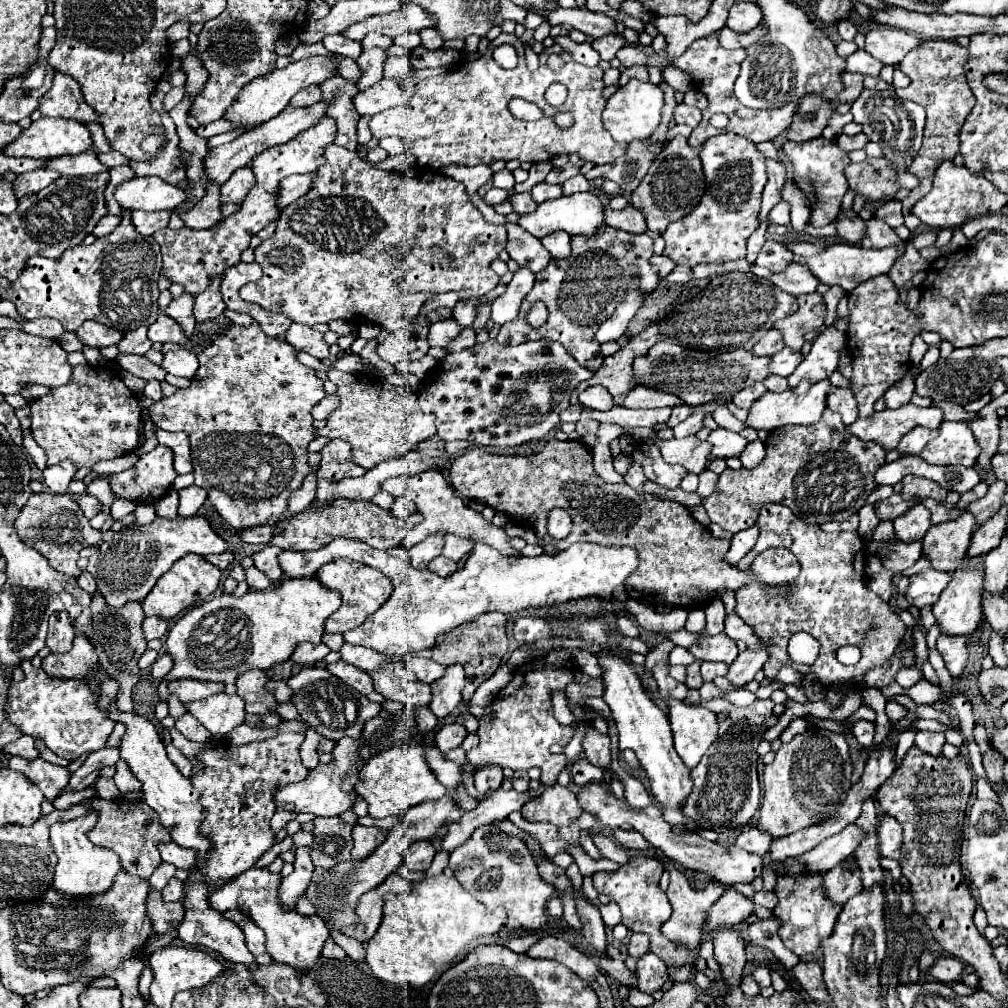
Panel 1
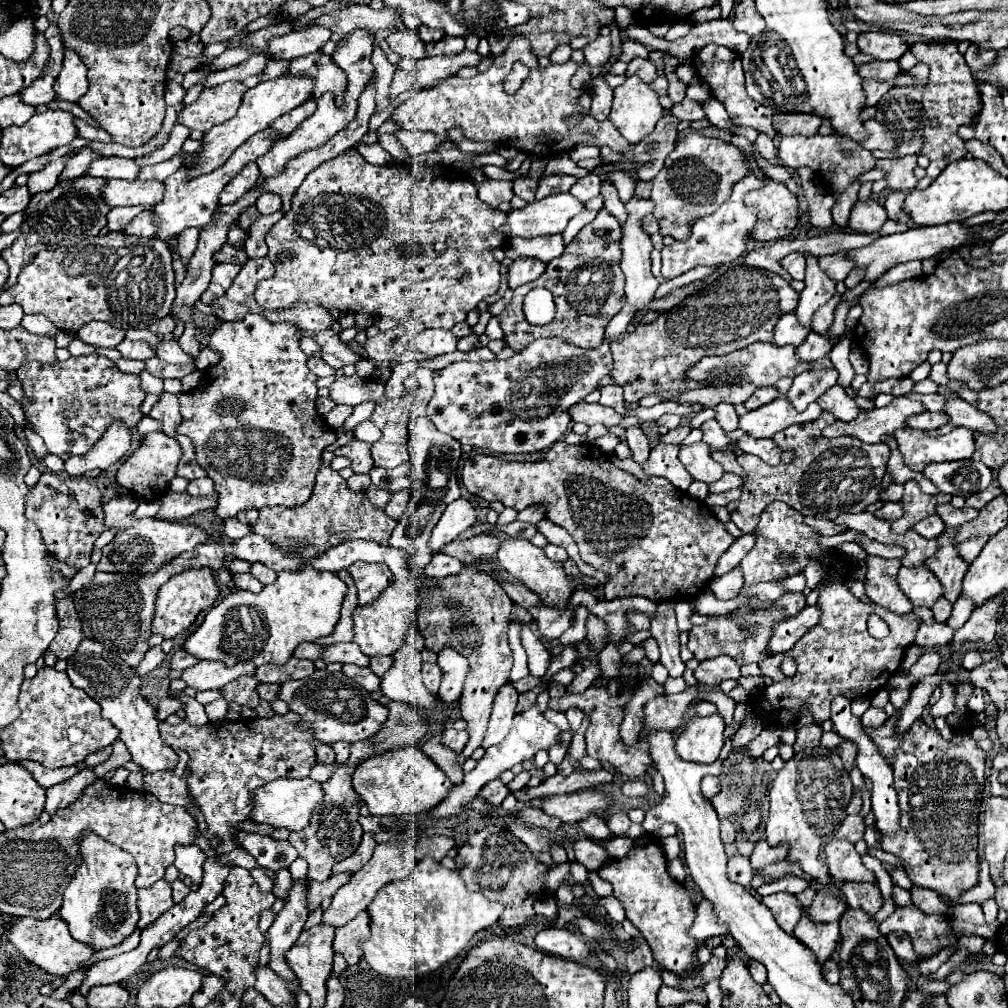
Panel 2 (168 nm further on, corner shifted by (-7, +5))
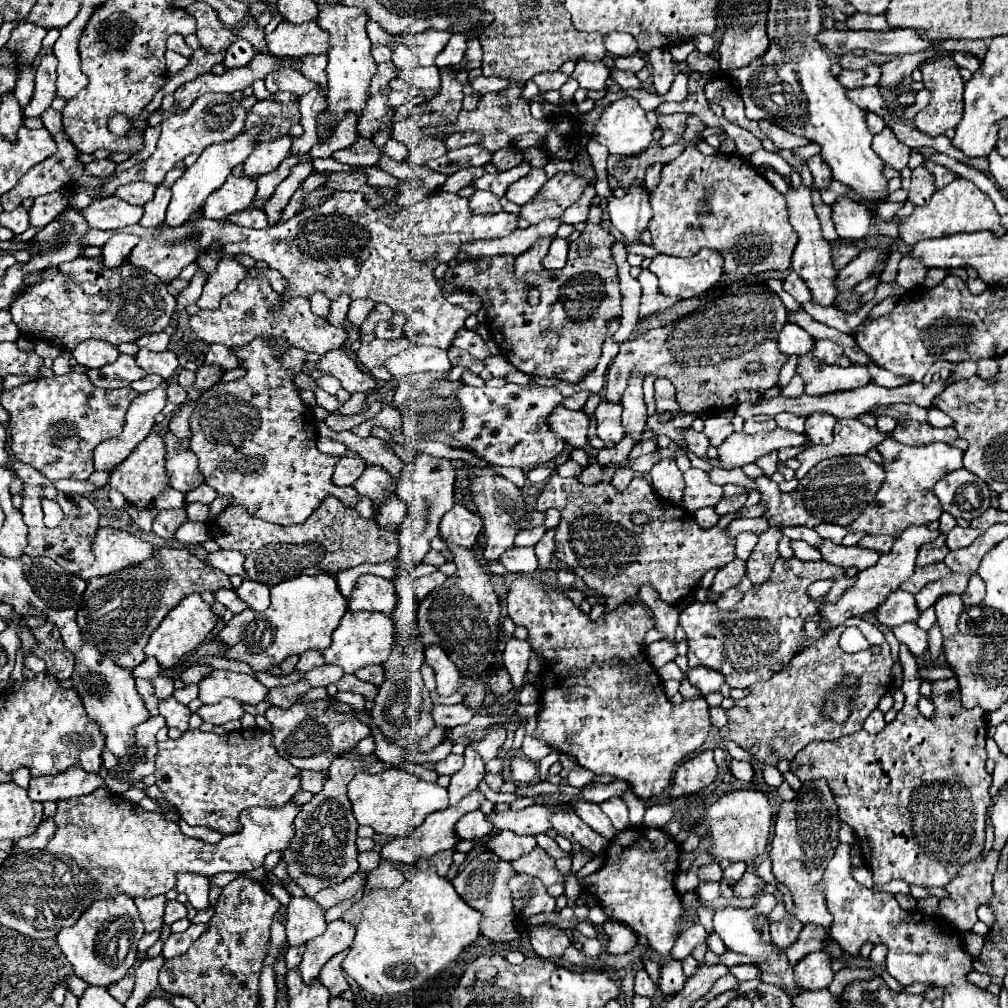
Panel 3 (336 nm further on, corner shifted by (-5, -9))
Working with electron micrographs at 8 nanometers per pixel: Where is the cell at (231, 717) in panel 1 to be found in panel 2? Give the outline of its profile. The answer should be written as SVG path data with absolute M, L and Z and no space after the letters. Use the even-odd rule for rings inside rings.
M164 697L160 701L160 705L158 705L158 717L160 717L160 721L164 721L168 715L176 713L178 709L184 709L184 703L180 699L176 699L176 697Z

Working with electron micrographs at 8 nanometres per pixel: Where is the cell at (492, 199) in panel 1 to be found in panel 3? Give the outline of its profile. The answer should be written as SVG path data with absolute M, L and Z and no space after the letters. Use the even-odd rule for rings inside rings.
M476 191L470 199L470 211L474 211L476 215L484 215L484 213L498 213L502 211L502 205L498 201L498 197L490 191Z

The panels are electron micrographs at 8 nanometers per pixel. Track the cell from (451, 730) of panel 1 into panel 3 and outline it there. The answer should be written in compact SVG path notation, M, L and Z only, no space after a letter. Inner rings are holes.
M451 753L444 761L440 761L440 763L436 763L436 773L440 775L448 775L452 776L457 771L462 769L464 764L463 755L457 755Z

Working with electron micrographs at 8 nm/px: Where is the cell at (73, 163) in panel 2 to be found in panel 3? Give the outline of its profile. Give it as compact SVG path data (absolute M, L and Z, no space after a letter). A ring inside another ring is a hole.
M102 159L102 161L92 161L86 165L86 173L88 175L98 175L98 177L106 177L106 175L112 175L116 171L116 163L112 159Z

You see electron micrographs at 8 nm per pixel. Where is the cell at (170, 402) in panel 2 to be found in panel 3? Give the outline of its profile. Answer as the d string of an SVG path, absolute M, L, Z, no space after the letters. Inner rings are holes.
M164 433L164 441L168 447L166 459L166 473L170 479L170 487L176 491L192 491L194 487L202 485L202 473L198 471L198 459L192 451L182 451L180 439L174 433Z

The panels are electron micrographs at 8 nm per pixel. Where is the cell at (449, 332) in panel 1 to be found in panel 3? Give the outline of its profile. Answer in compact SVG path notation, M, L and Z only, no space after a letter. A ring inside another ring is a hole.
M412 345L408 351L402 351L390 359L386 359L384 367L392 377L420 373L420 371L450 371L452 365L444 349L438 347L420 347Z

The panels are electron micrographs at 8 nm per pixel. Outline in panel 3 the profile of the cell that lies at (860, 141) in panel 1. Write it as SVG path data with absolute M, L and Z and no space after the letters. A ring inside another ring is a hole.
M882 131L878 135L874 135L872 139L872 147L874 153L888 165L892 165L894 169L904 169L908 165L908 157L910 157L910 149L906 145L902 145L892 131Z

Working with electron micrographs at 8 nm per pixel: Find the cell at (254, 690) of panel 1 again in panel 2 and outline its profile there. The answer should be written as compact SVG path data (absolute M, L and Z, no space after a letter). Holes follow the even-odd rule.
M254 675L238 677L236 681L230 681L230 683L224 687L224 697L226 697L228 701L238 703L238 705L258 707L260 695L256 693L256 685L258 685L258 679L256 679Z

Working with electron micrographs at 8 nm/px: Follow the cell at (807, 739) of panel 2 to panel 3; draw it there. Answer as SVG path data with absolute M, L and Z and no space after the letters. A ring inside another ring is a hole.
M900 645L900 663L904 667L904 683L900 689L906 695L906 703L892 723L888 723L878 735L870 735L862 729L838 741L808 743L790 763L790 769L802 785L822 777L826 779L838 803L838 817L854 829L876 885L902 879L910 885L944 887L962 865L982 851L984 845L984 819L990 805L988 789L992 783L992 775L984 769L988 723L986 713L980 707L964 709L960 705L958 683L954 677L932 683L930 701L934 703L934 717L926 719L920 715L916 707L916 691L920 685L916 677L918 665L904 645Z

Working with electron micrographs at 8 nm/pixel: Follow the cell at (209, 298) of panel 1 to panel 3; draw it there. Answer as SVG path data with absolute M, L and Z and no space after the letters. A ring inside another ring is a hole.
M224 257L222 263L218 263L214 275L204 285L204 291L198 299L200 309L216 309L220 305L220 299L236 289L236 285L246 277L246 267L240 265L236 259Z

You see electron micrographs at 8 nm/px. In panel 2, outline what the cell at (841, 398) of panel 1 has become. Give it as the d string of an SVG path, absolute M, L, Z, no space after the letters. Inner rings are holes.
M842 385L830 387L830 389L818 399L818 403L820 403L820 407L822 407L824 411L834 413L834 417L840 419L840 421L852 421L852 419L856 419L858 413L860 413L860 407L856 405L854 399L848 397L848 393L846 393L846 389L844 389Z

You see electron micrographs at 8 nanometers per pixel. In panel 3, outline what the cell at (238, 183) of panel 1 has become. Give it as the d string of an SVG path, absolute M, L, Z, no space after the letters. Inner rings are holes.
M230 175L226 183L206 199L204 217L224 219L232 213L244 211L250 207L254 195L256 195L256 181L248 177Z

